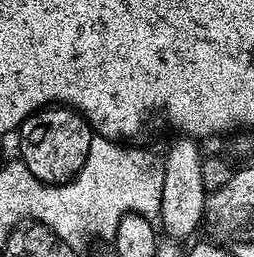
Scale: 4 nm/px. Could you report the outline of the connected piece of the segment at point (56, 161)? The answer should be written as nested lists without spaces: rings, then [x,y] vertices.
[[[51,104],[28,115],[16,131],[20,161],[42,182],[69,182],[80,172],[95,135],[89,122],[77,110]]]

